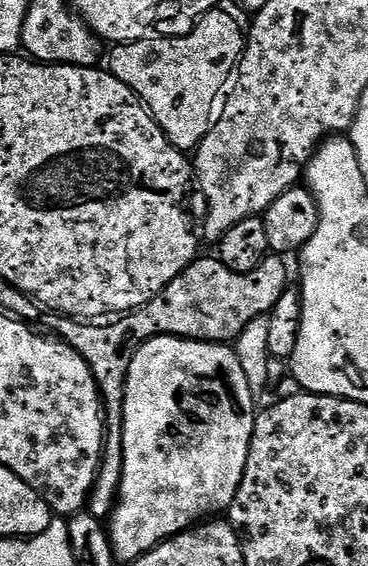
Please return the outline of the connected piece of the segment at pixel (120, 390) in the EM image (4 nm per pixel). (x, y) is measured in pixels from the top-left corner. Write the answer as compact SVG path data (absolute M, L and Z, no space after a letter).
M269 255L255 270L236 272L221 263L220 259L198 258L155 298L147 301L136 312L122 315L112 322L82 322L67 316L46 315L46 333L60 338L72 346L87 362L101 391L101 406L105 418L105 445L101 451L101 465L95 486L89 495L87 511L95 519L108 521L117 504L119 486L123 478L123 406L125 383L133 355L157 336L179 336L187 340L205 340L209 344L229 344L255 318L268 316L279 302L283 290L290 287L289 268L284 259Z

